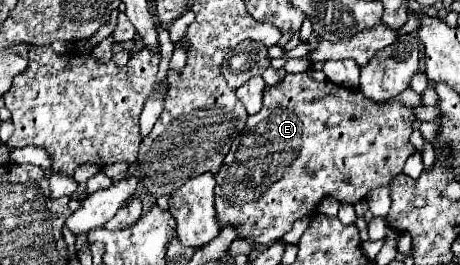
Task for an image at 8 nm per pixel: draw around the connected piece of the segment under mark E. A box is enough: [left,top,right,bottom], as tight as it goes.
[216,73,416,249]

